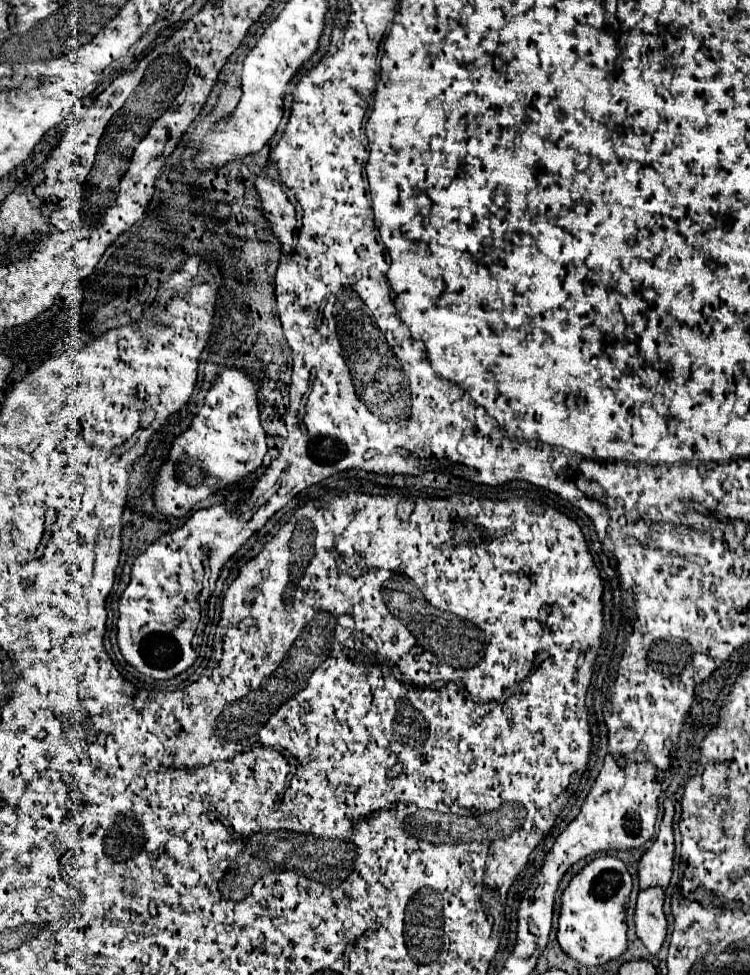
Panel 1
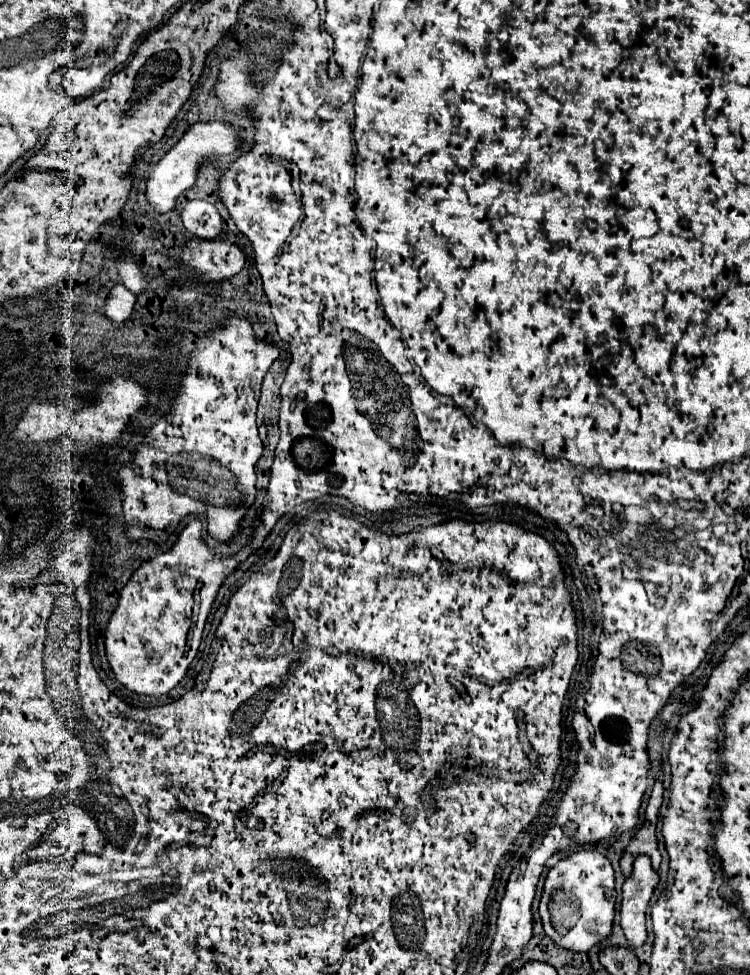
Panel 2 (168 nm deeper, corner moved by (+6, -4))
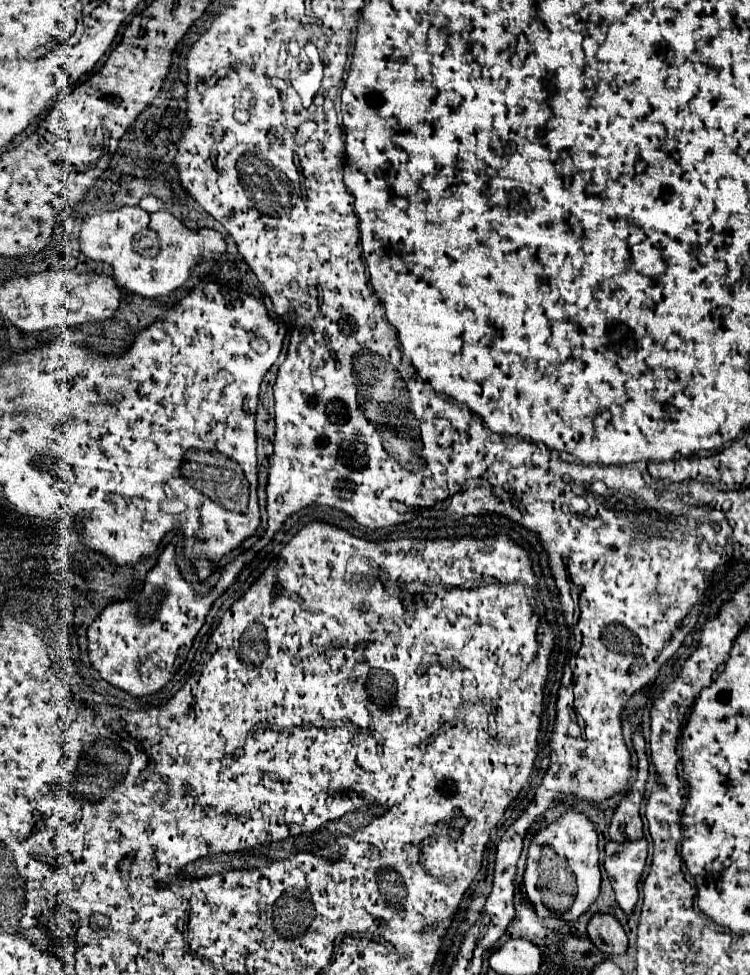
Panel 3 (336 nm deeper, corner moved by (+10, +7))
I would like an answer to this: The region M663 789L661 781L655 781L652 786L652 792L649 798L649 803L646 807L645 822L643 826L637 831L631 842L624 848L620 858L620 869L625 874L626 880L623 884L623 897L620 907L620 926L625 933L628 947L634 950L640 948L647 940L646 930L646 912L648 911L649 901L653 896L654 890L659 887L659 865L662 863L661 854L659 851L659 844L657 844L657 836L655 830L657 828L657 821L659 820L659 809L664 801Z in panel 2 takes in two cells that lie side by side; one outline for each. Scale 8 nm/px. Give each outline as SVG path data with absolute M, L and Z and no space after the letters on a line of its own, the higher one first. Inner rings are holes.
M661 781L654 782L649 803L646 807L645 822L622 852L620 869L626 877L632 876L635 858L642 855L650 858L653 870L658 871L660 869L659 865L662 863L662 855L659 851L659 844L657 844L655 830L657 828L657 821L659 820L659 809L664 801L663 789Z
M638 856L633 863L633 874L626 877L620 907L620 926L628 947L640 948L647 940L646 912L654 890L659 887L658 871L651 867L648 856Z

